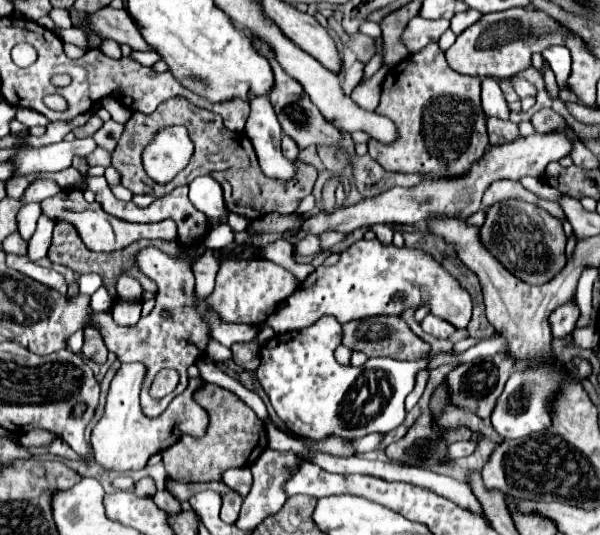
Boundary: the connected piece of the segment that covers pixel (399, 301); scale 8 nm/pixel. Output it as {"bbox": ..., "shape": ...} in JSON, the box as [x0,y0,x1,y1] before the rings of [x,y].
{"bbox":[266,239,472,335],"shape":[[[360,239],[340,251],[338,263],[316,267],[316,271],[276,307],[266,323],[280,335],[304,329],[322,315],[334,315],[340,323],[346,323],[372,315],[400,315],[404,309],[420,307],[424,303],[430,303],[430,313],[440,315],[456,329],[464,329],[472,315],[472,299],[468,291],[464,291],[428,253],[408,247],[396,249],[394,245],[384,247],[378,239]]]}

